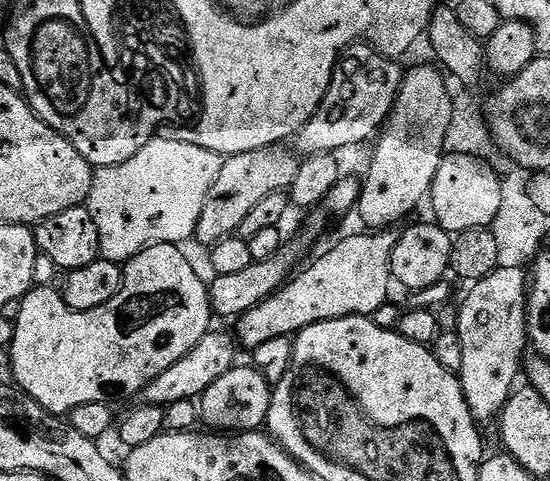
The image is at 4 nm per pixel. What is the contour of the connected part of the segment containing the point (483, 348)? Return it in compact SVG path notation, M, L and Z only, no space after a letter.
M517 267L497 268L485 279L474 282L467 293L467 298L459 305L458 335L461 339L461 351L464 357L461 362L461 371L457 374L463 385L463 394L471 408L476 422L494 422L503 412L505 403L510 399L517 382L521 377L521 362L523 352L529 349L527 336L527 295L529 292L529 277L523 269Z

